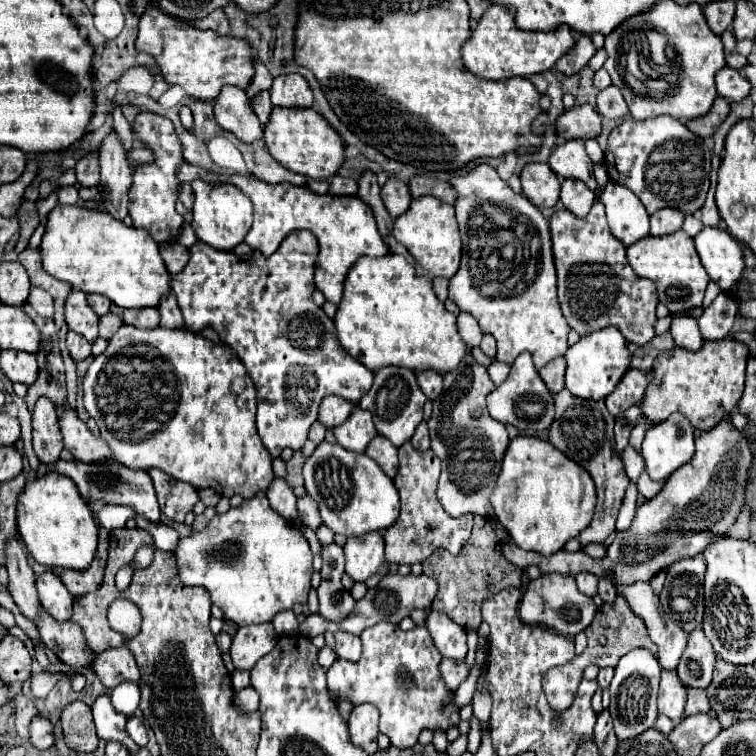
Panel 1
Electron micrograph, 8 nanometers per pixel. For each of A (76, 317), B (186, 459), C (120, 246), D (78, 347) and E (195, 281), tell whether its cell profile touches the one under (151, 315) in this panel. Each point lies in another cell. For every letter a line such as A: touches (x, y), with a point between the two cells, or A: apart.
A: apart
B: touches (140, 327)
C: touches (140, 307)
D: apart
E: apart

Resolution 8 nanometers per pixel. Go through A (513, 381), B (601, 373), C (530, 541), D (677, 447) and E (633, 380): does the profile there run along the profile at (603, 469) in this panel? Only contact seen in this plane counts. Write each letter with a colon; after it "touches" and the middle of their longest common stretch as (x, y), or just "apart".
A: touches (553, 415)
B: touches (582, 398)
C: touches (585, 470)
D: apart
E: touches (608, 410)

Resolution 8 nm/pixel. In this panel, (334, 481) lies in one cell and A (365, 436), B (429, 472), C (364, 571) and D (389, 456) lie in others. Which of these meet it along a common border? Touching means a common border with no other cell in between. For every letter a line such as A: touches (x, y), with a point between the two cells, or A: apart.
A: touches (349, 450)
B: touches (399, 502)
C: touches (363, 533)
D: touches (378, 465)

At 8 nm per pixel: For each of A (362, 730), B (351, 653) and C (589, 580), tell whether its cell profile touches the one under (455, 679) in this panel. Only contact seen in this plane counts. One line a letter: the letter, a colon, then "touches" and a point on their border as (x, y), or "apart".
A: apart
B: apart
C: apart

